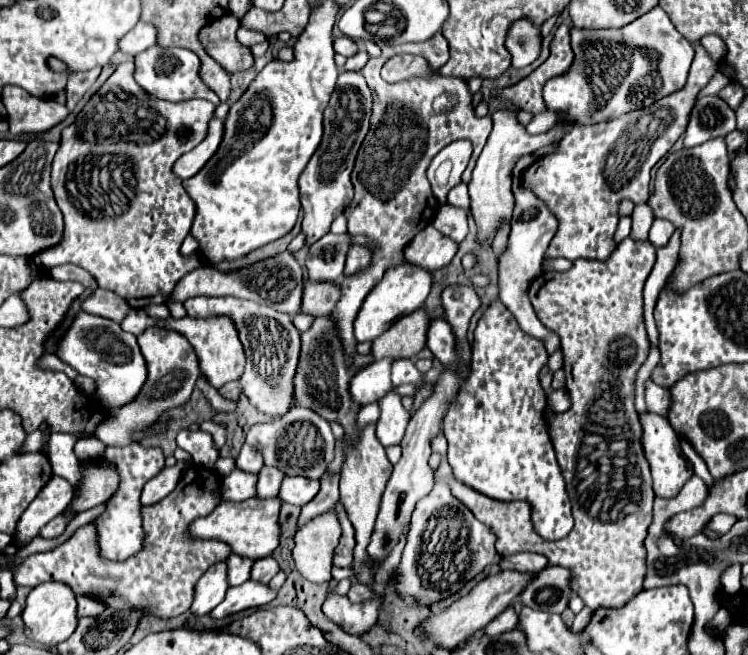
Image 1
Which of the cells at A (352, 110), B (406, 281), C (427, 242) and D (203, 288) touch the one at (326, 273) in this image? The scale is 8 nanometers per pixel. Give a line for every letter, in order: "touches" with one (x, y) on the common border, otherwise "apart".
A: touches (320, 238)
B: apart
C: apart
D: touches (305, 271)

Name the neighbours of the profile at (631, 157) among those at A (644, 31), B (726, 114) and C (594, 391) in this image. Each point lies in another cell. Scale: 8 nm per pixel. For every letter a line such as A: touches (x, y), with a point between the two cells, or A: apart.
A: touches (650, 104)
B: touches (688, 117)
C: touches (597, 259)

